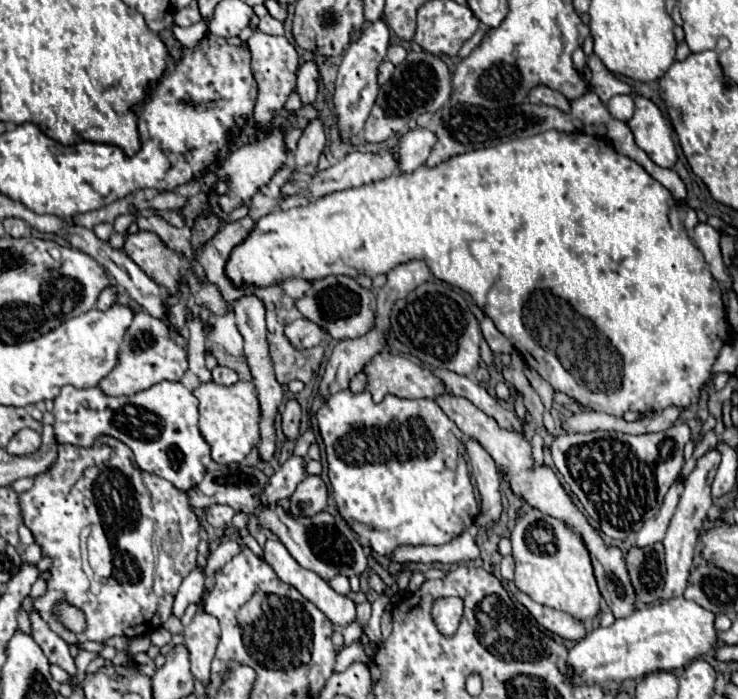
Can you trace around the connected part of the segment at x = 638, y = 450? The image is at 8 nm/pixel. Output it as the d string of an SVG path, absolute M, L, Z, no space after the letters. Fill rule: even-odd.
M674 424L670 426L668 430L662 430L662 432L654 432L654 434L642 434L642 436L630 436L630 434L620 434L620 432L592 432L592 434L558 434L554 436L552 440L552 446L550 446L550 452L552 452L552 460L556 464L556 468L562 472L564 480L568 482L572 494L580 500L580 504L584 506L584 510L588 512L588 516L600 526L600 530L608 536L608 538L614 538L614 540L626 540L630 538L630 534L638 532L640 526L644 524L644 520L652 518L652 514L656 514L656 510L660 510L660 502L664 500L664 494L668 492L668 486L680 476L680 470L682 470L682 464L684 464L684 446L686 442L692 438L692 432L688 428L688 424Z

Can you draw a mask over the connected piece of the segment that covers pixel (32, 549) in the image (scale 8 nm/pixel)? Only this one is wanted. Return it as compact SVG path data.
M30 544L30 546L22 548L20 552L22 552L22 560L24 560L26 564L32 564L32 566L36 566L38 560L42 558L42 554L40 554L40 546L36 546L36 544Z

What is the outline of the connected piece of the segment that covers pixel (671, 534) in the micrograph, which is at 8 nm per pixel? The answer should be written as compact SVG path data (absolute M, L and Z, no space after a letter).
M710 448L698 462L696 462L696 468L694 472L688 476L688 482L684 486L684 494L678 502L678 508L676 508L676 514L668 526L668 532L662 540L664 548L666 548L666 568L668 568L668 574L666 574L666 584L664 584L664 590L662 590L662 600L670 600L670 598L676 598L676 596L682 596L684 590L686 590L686 582L688 582L688 570L692 566L692 556L696 552L696 546L698 546L698 536L700 536L700 530L704 526L704 518L708 518L708 510L712 506L712 498L710 498L710 484L712 484L712 478L716 474L716 466L720 464L720 454Z

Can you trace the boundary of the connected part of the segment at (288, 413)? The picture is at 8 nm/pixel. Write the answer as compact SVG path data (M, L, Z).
M288 400L282 412L282 432L284 436L296 440L298 438L298 428L300 428L300 404L298 400Z

